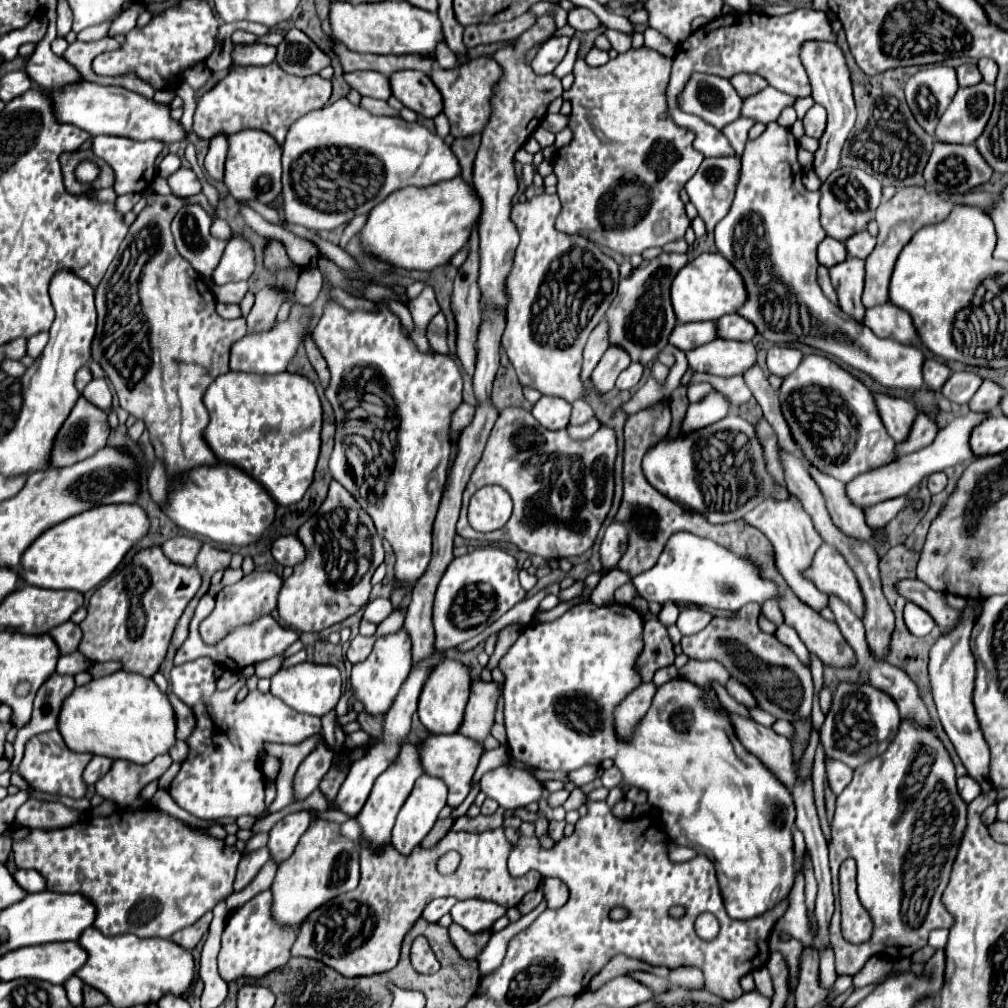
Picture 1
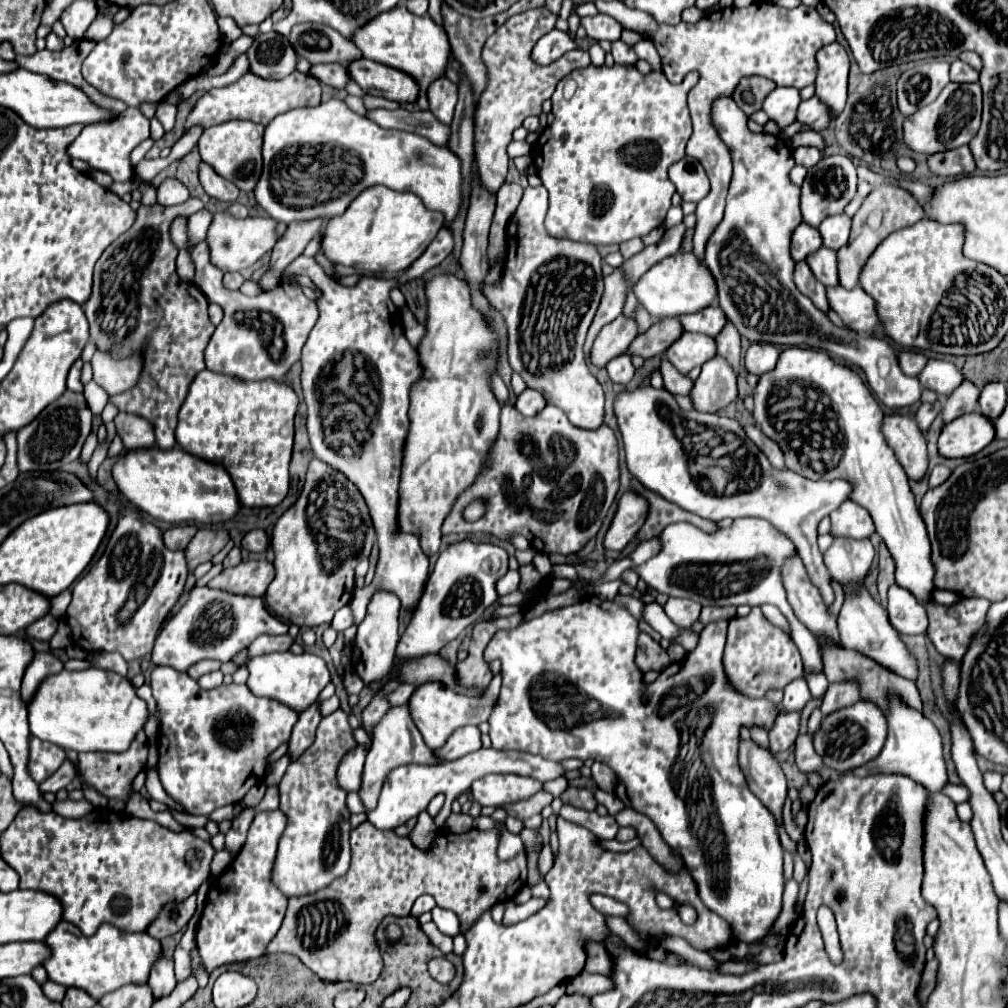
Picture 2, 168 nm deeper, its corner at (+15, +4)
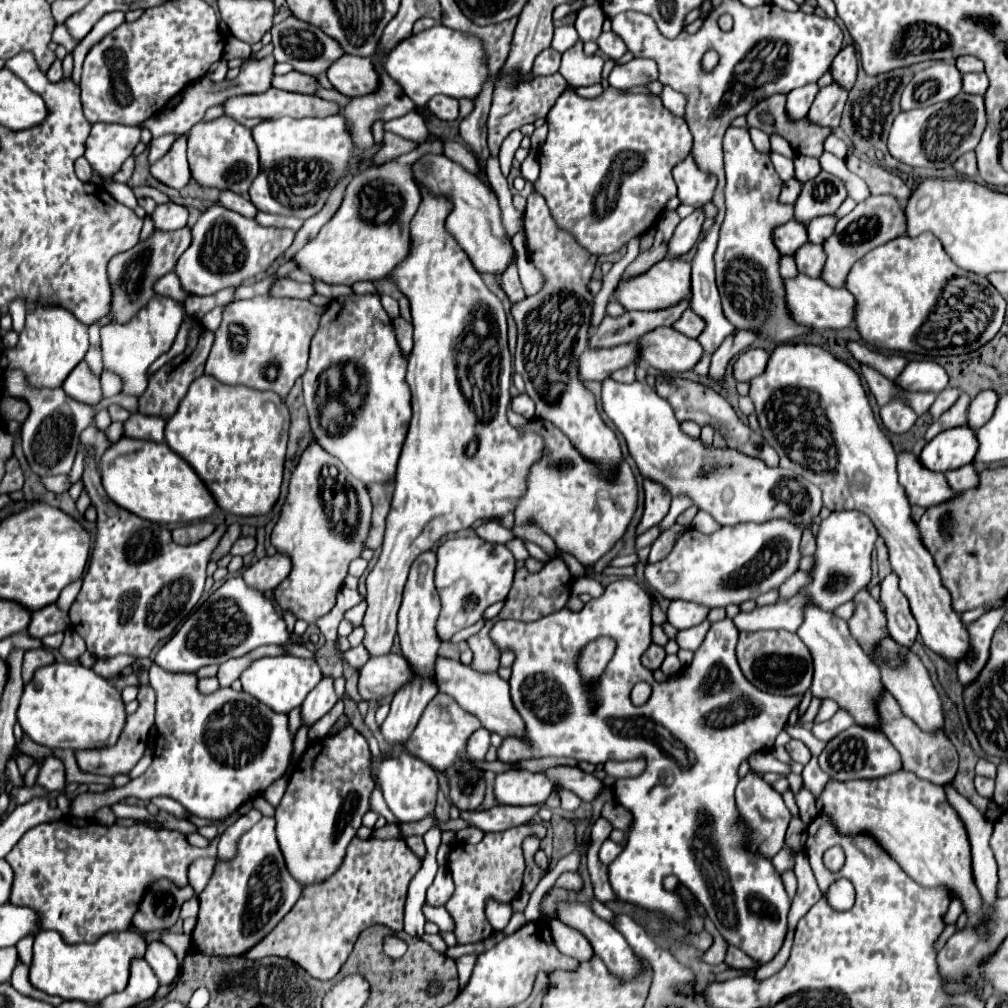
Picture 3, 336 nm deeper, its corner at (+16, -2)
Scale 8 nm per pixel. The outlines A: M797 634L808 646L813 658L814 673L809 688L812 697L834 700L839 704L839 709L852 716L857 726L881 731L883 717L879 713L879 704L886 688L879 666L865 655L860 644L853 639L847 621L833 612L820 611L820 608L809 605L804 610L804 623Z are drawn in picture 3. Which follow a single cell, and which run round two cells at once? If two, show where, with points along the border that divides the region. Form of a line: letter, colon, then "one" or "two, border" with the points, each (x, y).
A: one

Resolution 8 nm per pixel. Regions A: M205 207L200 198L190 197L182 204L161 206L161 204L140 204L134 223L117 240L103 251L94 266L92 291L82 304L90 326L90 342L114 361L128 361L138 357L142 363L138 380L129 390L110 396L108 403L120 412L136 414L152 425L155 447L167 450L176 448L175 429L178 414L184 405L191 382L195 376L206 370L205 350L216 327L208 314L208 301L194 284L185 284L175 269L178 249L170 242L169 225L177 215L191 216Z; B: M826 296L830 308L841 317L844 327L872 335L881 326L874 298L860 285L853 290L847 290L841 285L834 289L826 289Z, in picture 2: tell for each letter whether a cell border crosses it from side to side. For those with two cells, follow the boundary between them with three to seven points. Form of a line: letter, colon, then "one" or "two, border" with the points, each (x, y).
A: one
B: one

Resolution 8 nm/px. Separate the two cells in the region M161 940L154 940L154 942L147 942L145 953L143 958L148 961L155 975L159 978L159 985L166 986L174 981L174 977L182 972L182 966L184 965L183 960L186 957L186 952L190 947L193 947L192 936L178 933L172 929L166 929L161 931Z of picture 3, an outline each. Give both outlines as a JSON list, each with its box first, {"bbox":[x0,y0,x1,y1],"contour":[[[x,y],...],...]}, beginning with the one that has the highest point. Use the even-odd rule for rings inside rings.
[{"bbox":[161,929,193,972],"contour":[[[166,929],[166,931],[161,931],[162,936],[161,942],[166,944],[173,952],[176,954],[176,960],[178,960],[178,972],[182,972],[182,966],[184,965],[183,960],[186,957],[186,952],[190,947],[193,947],[192,936],[183,934],[183,932],[178,933],[172,929]]]},{"bbox":[143,940,179,985],"contour":[[[160,940],[146,943],[143,958],[148,961],[155,975],[159,978],[159,985],[171,984],[174,977],[179,974],[175,952]]]}]

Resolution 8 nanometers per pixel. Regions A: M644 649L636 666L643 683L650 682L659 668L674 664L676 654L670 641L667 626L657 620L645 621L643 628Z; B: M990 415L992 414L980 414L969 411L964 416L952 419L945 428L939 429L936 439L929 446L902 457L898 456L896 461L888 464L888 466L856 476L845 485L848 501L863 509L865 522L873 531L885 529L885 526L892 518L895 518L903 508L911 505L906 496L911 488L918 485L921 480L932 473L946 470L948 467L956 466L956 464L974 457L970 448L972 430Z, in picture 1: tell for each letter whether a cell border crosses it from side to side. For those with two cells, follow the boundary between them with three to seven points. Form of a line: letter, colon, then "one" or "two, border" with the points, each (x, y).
A: one
B: two, border (905, 495), (884, 499), (862, 508)

